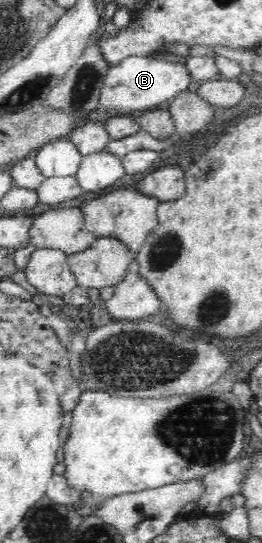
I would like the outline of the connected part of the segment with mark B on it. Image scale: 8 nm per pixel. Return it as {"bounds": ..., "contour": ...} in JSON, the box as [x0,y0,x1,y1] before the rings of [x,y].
{"bounds":[97,56,191,114],"contour":[[[128,56],[122,62],[118,62],[116,66],[108,69],[104,84],[100,89],[97,108],[100,111],[122,110],[122,112],[128,112],[129,114],[135,110],[152,110],[162,104],[162,102],[172,102],[180,92],[187,90],[191,81],[189,70],[181,63],[170,63],[154,57]]]}

